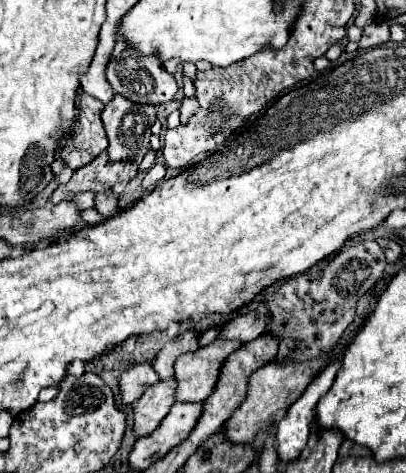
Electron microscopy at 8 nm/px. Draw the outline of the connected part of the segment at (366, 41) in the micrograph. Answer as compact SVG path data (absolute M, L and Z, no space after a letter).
M371 23L371 25L363 27L359 47L371 49L377 45L385 45L387 41L389 41L389 25L387 23Z

